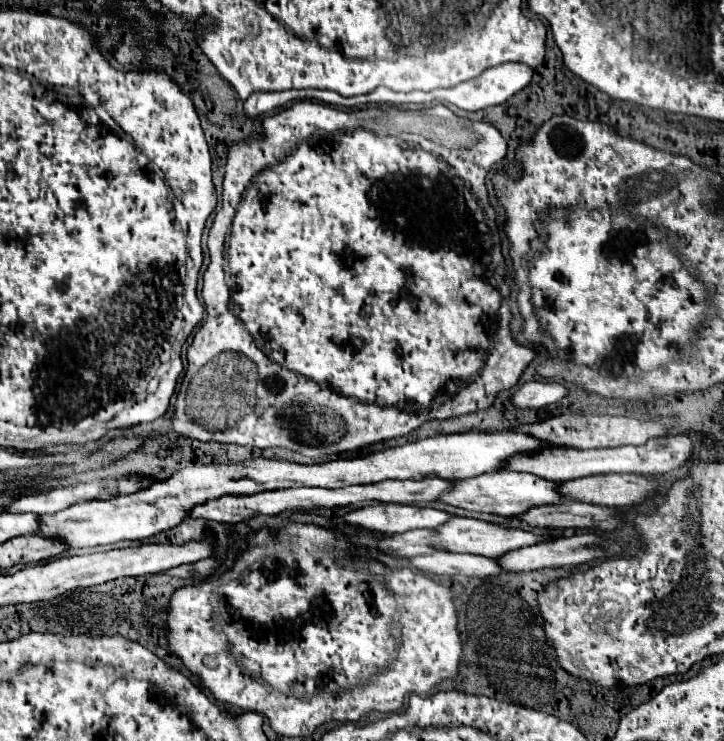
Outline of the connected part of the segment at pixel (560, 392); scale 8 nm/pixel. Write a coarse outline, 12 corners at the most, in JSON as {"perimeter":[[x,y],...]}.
{"perimeter":[[527,382],[513,394],[519,408],[543,408],[567,396],[559,382]]}

